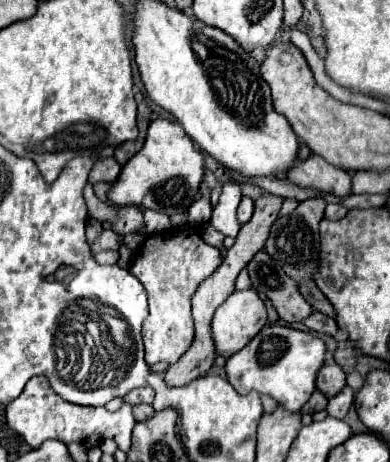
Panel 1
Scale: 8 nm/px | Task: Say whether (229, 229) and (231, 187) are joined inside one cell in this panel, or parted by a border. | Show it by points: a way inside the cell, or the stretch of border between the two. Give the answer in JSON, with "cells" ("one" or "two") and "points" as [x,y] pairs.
{"cells":"one","points":[[228,208]]}

